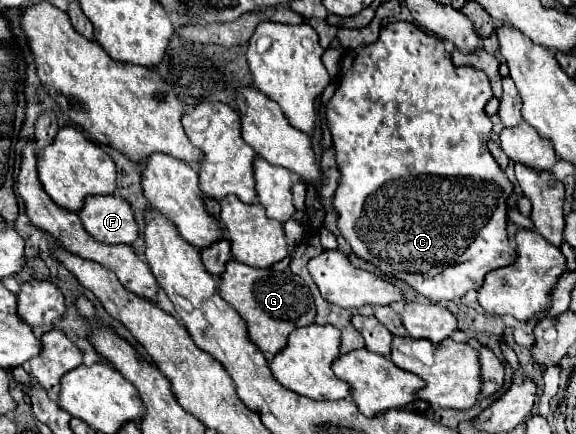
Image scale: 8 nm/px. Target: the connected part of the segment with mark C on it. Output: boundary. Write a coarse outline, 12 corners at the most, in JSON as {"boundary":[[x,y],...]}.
{"boundary":[[413,23],[339,63],[333,207],[433,303],[515,259],[489,77]]}

